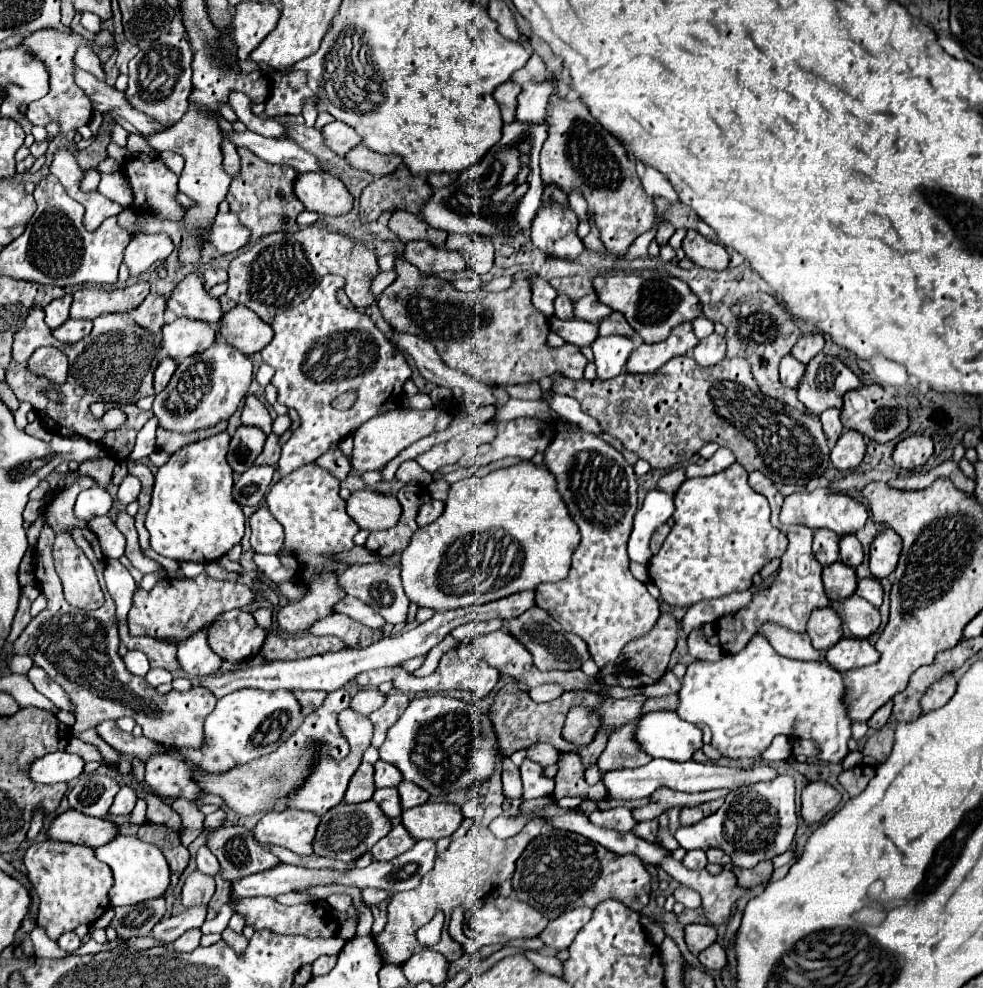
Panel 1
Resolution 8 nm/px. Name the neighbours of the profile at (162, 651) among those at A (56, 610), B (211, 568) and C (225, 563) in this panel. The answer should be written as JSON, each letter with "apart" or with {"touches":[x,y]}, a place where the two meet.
{"A":{"touches":[118,632]},"B":"apart","C":"apart"}

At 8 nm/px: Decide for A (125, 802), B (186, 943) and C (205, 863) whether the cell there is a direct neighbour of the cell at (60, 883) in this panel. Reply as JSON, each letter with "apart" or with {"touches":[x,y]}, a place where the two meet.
{"A":"apart","B":"apart","C":"apart"}

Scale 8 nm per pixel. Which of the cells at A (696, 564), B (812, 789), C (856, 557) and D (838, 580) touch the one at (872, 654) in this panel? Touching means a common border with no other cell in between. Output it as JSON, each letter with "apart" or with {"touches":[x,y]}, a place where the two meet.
{"A":"apart","B":"apart","C":"apart","D":"apart"}

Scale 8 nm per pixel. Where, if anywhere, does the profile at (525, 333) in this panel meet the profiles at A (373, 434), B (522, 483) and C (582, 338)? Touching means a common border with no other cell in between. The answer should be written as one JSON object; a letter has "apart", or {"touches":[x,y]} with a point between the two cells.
{"A":"apart","B":"apart","C":{"touches":[573,344]}}

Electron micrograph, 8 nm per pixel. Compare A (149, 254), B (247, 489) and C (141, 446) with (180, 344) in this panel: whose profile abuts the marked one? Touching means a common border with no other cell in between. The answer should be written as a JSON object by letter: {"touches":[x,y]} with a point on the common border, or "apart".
{"A":"apart","B":"apart","C":"apart"}

